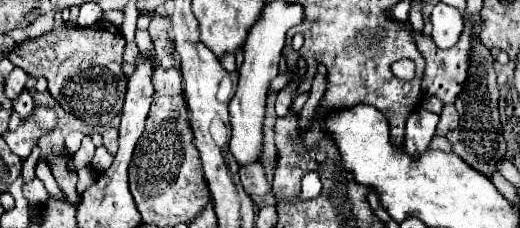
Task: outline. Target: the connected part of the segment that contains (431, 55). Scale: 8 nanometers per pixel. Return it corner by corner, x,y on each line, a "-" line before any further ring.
464,23
464,31
460,41
452,49
438,49
430,36
414,33
416,47
420,49
422,57
426,59
424,77
422,77
422,93
424,97
438,97
444,103
452,103
464,87
464,75
468,75
468,31
472,23

